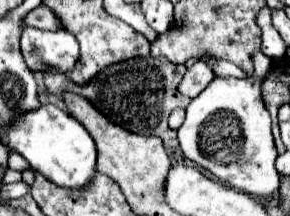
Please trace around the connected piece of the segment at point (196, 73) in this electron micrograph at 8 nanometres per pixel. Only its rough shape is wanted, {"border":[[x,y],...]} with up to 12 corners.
{"border":[[203,61],[187,69],[179,91],[193,99],[215,77]]}

